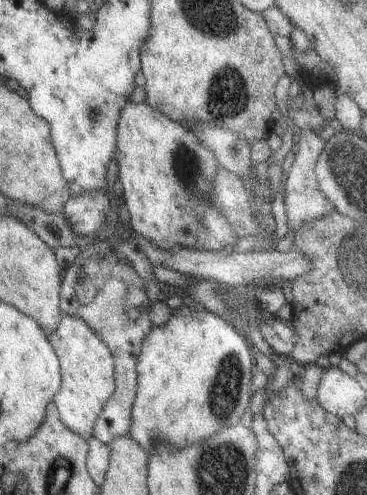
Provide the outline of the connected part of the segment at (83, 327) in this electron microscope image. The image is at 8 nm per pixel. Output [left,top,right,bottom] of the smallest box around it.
[47,314,115,440]

